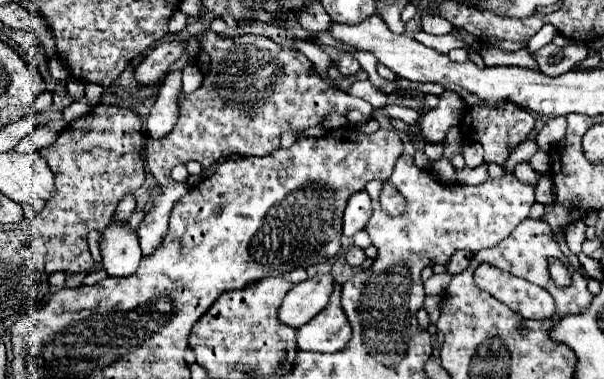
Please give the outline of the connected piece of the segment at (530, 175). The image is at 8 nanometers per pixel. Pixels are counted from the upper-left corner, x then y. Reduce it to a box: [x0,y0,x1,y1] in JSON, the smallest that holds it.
[513,162,539,188]

